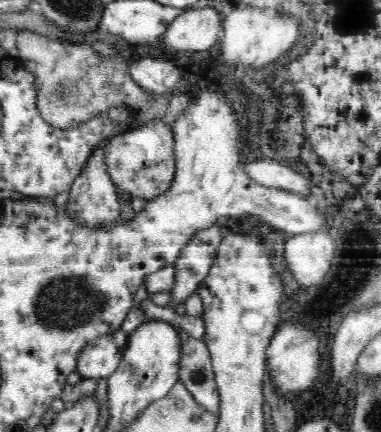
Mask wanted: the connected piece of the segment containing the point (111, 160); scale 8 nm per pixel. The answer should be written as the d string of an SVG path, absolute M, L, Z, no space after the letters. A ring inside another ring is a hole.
M162 118L148 120L124 133L112 136L102 144L104 163L115 187L152 202L168 191L175 177L175 139L173 131Z

